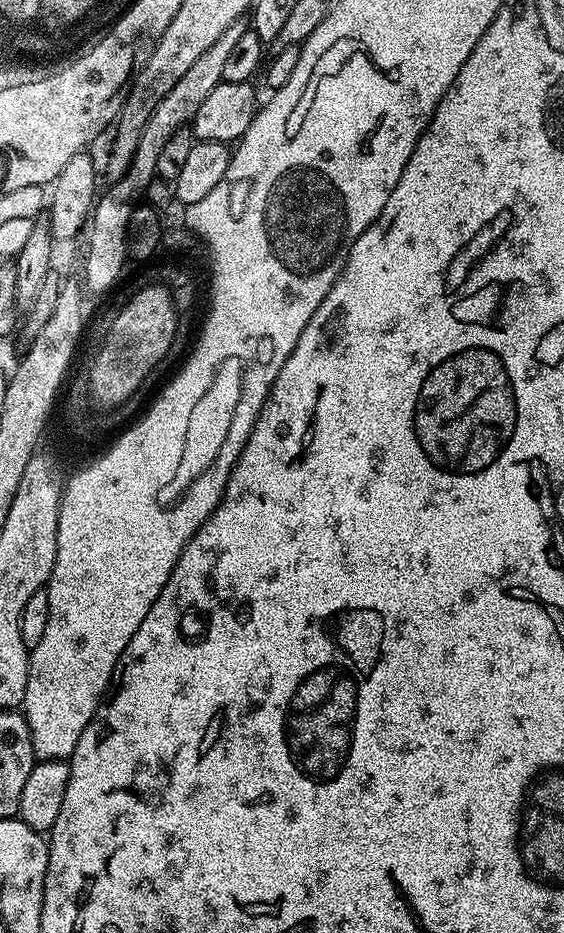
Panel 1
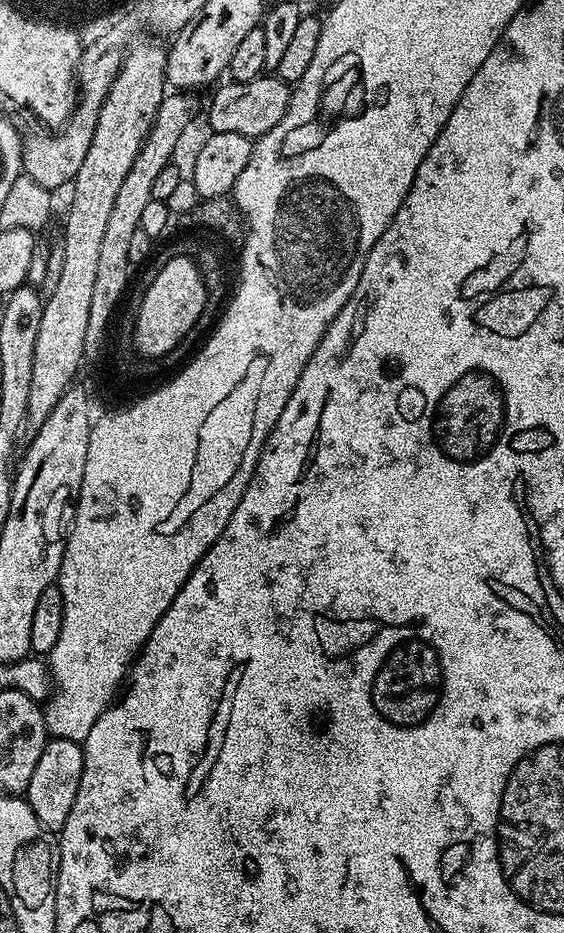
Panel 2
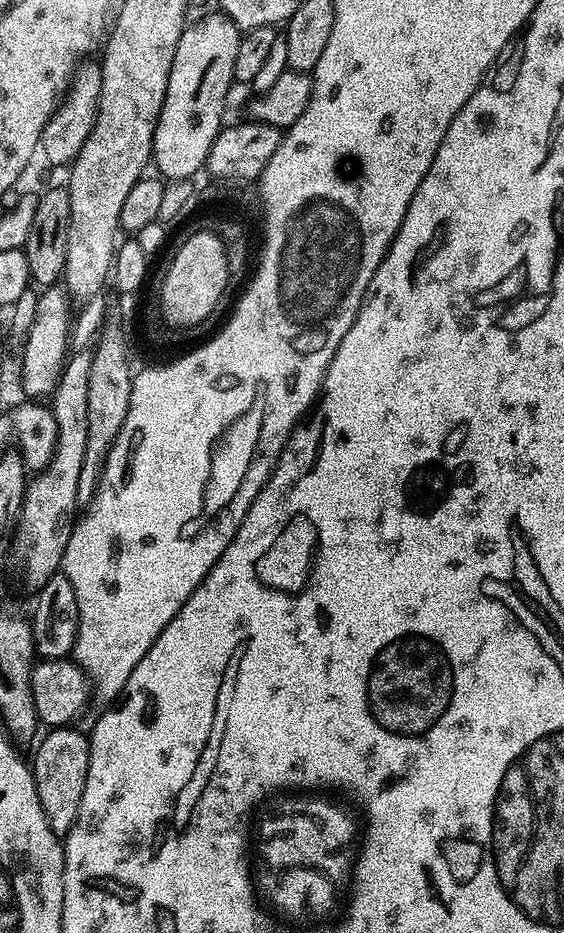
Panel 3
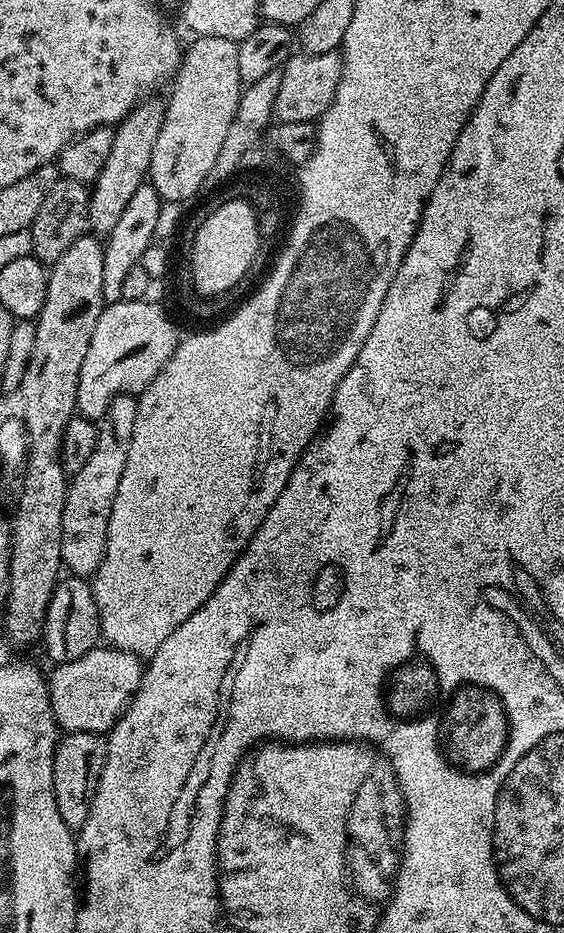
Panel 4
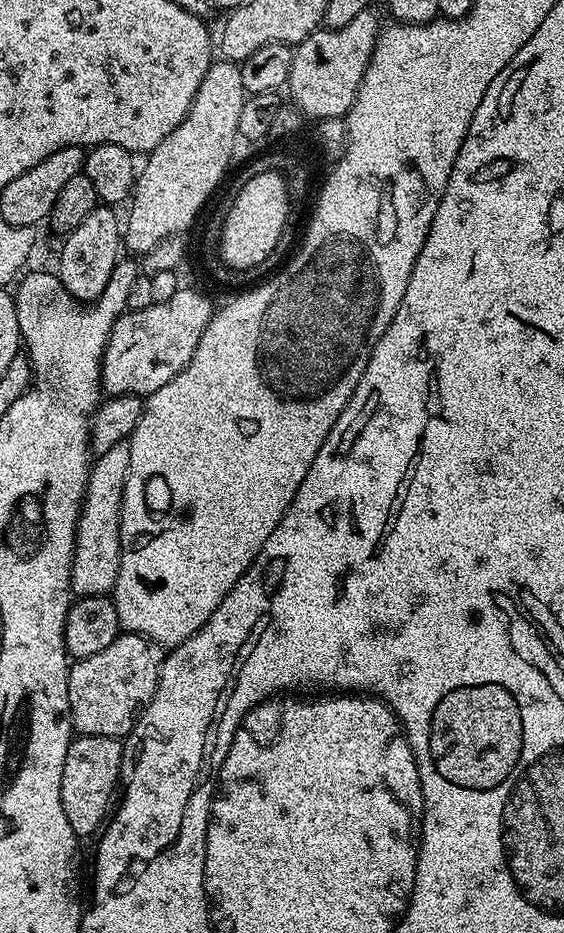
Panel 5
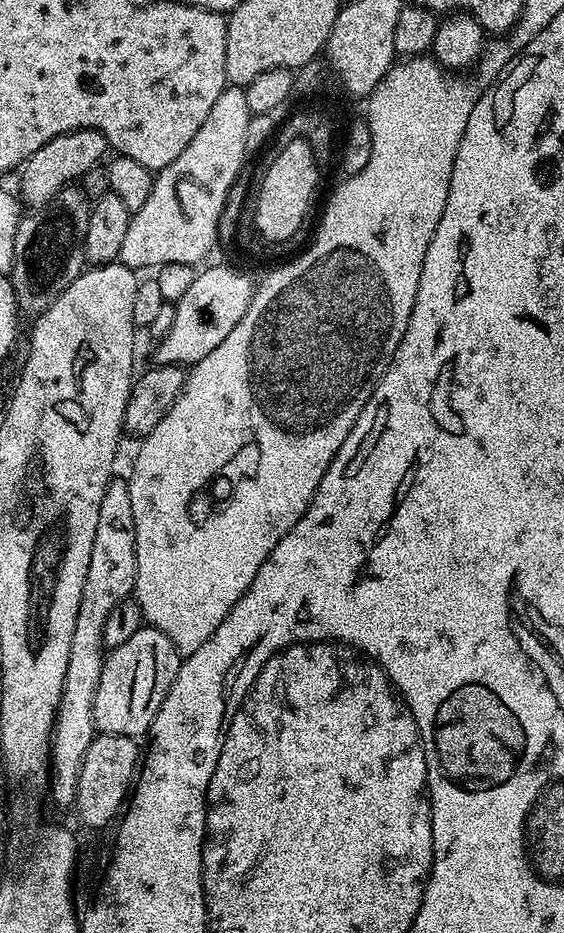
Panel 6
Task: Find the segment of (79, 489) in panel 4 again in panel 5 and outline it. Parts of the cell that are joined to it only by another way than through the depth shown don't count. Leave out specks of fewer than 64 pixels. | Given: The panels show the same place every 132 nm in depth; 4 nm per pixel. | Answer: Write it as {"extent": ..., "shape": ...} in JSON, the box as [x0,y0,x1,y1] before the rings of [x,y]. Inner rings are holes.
{"extent":[70,442,130,597],"shape":[[[127,442],[114,445],[106,453],[97,455],[88,469],[88,485],[80,507],[74,558],[70,570],[73,597],[107,596],[116,584],[118,566],[122,558],[120,515],[129,470],[130,446]]]}

